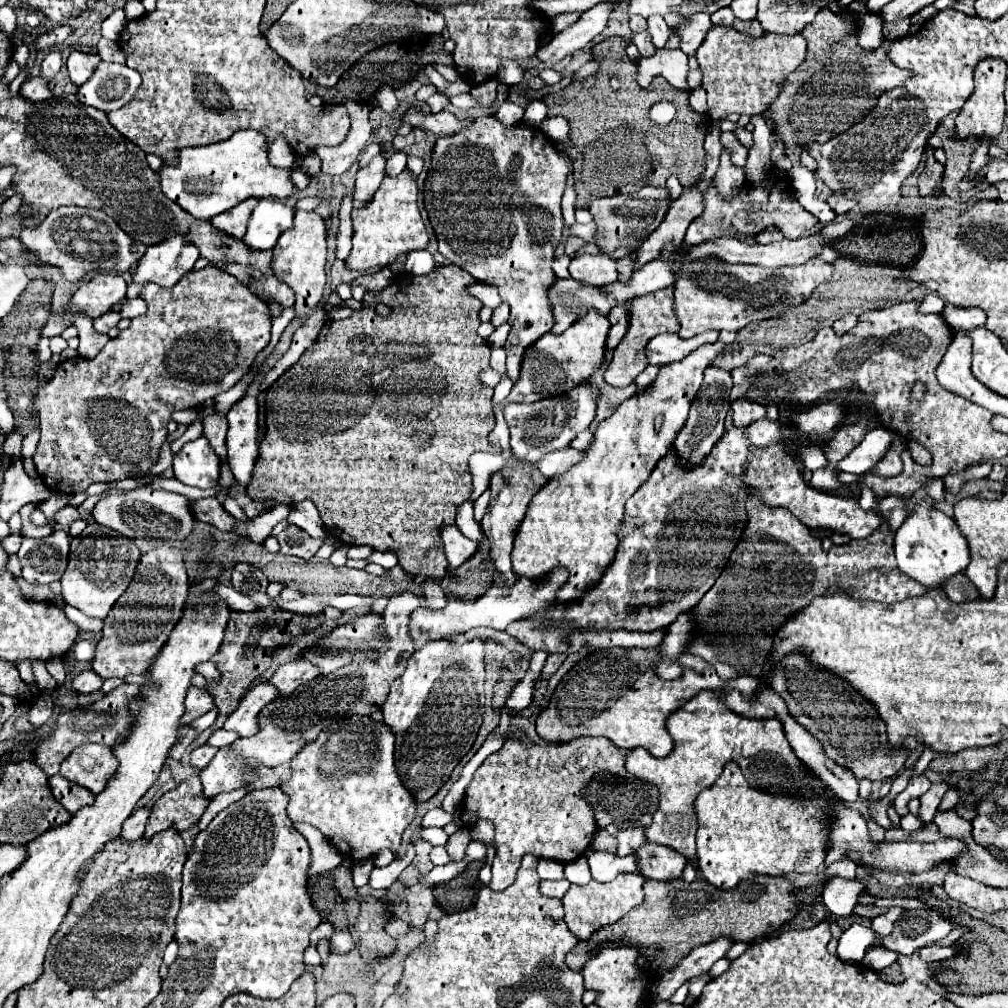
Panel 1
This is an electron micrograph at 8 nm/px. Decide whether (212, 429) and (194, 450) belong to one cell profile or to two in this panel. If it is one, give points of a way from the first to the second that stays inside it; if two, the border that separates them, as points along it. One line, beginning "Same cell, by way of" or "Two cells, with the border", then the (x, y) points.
Two cells, with the border (203, 435), (209, 440), (211, 447), (215, 450), (215, 453), (219, 456), (219, 459), (222, 462)

